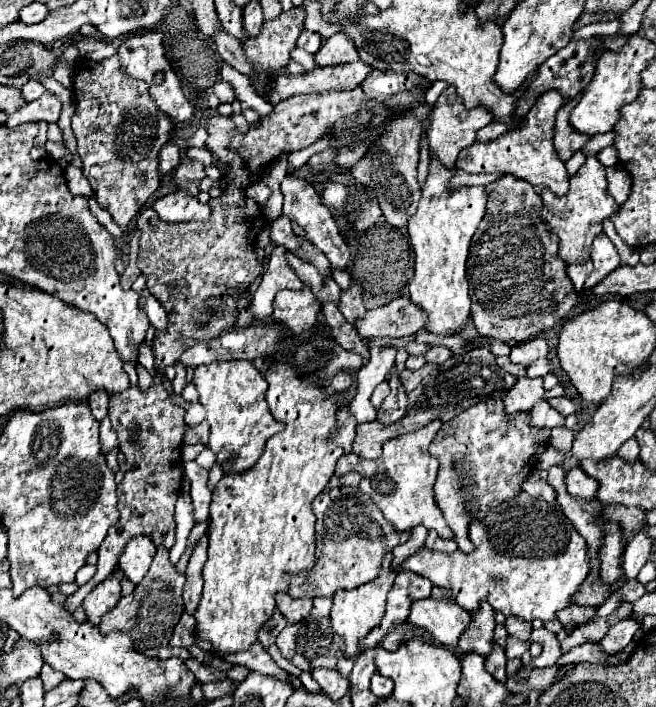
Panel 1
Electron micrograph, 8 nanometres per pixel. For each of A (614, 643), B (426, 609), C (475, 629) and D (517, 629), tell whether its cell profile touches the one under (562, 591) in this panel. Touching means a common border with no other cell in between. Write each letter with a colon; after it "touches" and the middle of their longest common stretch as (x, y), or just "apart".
A: apart
B: touches (460, 606)
C: touches (488, 603)
D: touches (519, 618)

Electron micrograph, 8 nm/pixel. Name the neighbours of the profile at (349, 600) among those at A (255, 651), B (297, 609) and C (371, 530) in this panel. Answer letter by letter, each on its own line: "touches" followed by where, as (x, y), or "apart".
A: apart
B: apart
C: touches (366, 582)

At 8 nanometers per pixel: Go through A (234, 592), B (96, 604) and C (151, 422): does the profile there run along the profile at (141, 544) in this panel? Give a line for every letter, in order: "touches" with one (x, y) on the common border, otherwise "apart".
A: apart
B: touches (121, 570)
C: touches (132, 538)

